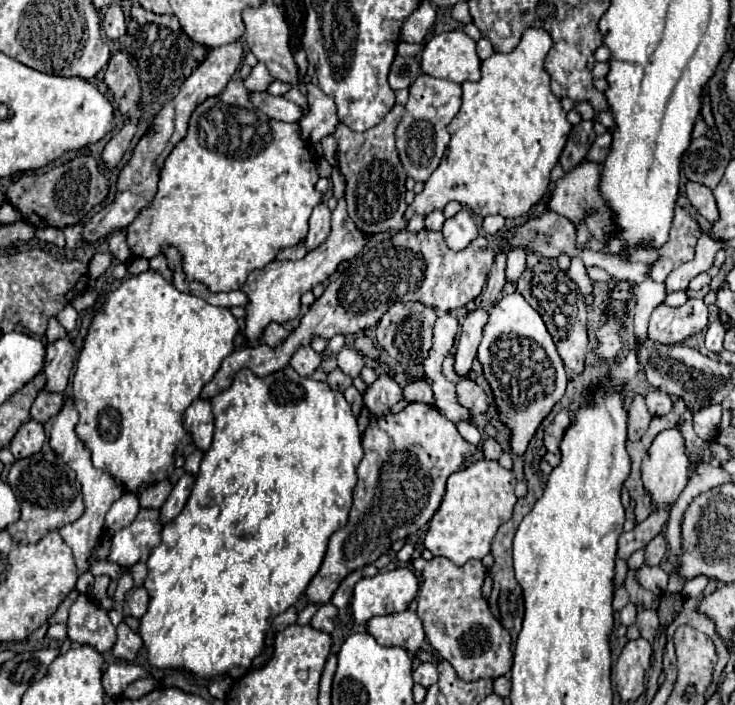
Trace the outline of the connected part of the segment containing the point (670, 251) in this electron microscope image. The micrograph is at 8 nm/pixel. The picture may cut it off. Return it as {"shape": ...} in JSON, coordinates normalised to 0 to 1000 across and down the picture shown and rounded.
{"shape":[[[918,295],[918,315],[913,321],[910,343],[897,352],[899,369],[888,374],[886,394],[891,400],[905,400],[905,394],[924,380],[927,374],[943,369],[946,363],[946,346],[954,335],[954,323],[948,312],[929,295]]]}

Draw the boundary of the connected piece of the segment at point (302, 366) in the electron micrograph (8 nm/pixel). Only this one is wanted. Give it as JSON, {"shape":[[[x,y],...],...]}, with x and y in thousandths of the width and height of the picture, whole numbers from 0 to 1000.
{"shape":[[[418,488],[418,491],[407,491],[404,499],[396,505],[396,522],[401,522],[401,528],[407,533],[423,533],[429,528],[429,522],[437,516],[437,505]]]}

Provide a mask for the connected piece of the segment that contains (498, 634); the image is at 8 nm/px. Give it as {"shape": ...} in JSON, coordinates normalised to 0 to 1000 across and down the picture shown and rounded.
{"shape":[[[570,791],[562,797],[562,809],[573,823],[567,871],[576,879],[586,919],[635,967],[687,959],[698,942],[695,902],[668,871],[665,857],[654,843],[663,814],[657,797],[638,794],[633,803],[619,803],[611,791]]]}

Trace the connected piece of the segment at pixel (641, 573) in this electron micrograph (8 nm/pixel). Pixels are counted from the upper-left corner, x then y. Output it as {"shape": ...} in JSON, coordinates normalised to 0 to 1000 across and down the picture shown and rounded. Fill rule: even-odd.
{"shape":[[[876,801],[867,809],[867,820],[869,820],[869,828],[875,834],[880,834],[891,844],[898,844],[903,843],[907,835],[910,813],[897,803],[883,804]]]}

